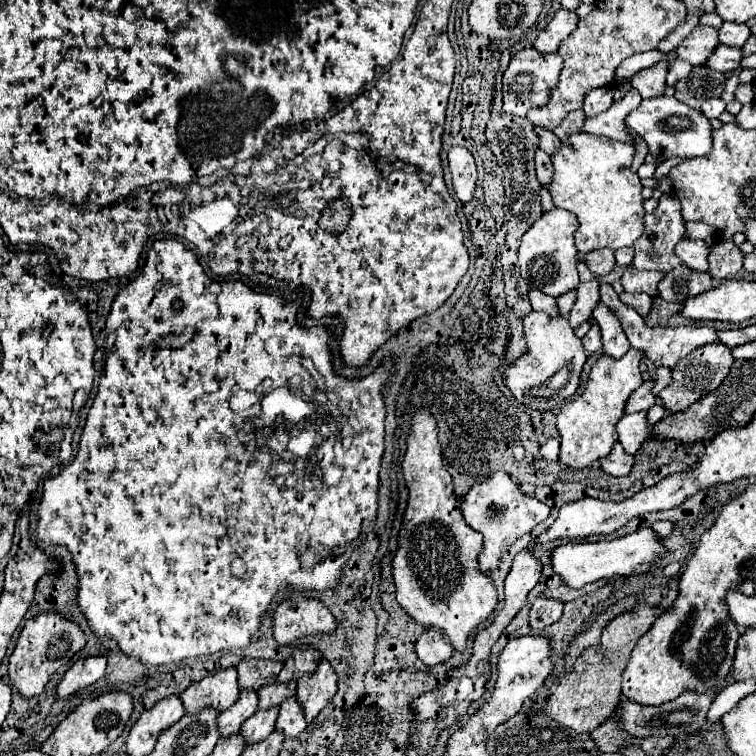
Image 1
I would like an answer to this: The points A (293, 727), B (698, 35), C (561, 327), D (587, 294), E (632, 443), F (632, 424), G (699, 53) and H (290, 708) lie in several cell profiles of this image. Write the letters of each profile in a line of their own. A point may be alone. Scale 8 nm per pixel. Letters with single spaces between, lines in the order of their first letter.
A H
B G
C
D
E F

